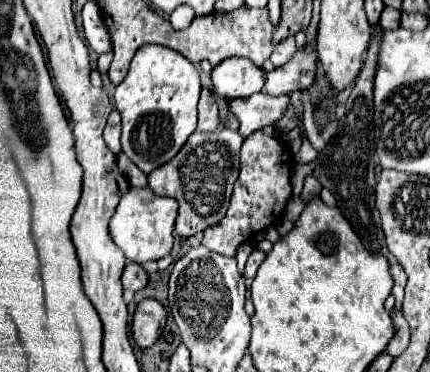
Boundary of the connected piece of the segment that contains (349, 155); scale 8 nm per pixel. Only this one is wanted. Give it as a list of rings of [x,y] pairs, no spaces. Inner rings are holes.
[[[381,27],[375,29],[371,41],[369,41],[369,51],[367,51],[367,59],[363,63],[363,69],[355,81],[355,87],[345,103],[345,117],[339,119],[339,127],[337,127],[337,135],[327,143],[327,147],[323,149],[323,153],[317,155],[317,159],[313,163],[307,165],[295,165],[293,171],[293,195],[301,193],[301,185],[303,179],[307,175],[313,175],[319,179],[319,183],[327,189],[331,189],[337,195],[337,207],[341,209],[341,213],[347,217],[347,221],[351,223],[351,227],[355,229],[355,233],[361,237],[363,245],[367,245],[367,251],[371,251],[373,255],[383,255],[387,257],[389,265],[391,265],[391,275],[393,275],[393,295],[395,295],[395,307],[391,309],[391,317],[397,315],[397,311],[401,311],[403,305],[403,289],[407,283],[407,275],[405,271],[399,267],[397,259],[389,253],[387,245],[385,245],[385,235],[381,229],[381,221],[379,221],[379,211],[375,207],[375,163],[373,163],[373,77],[375,77],[375,65],[377,65],[377,49],[379,49],[379,35],[381,35]]]

